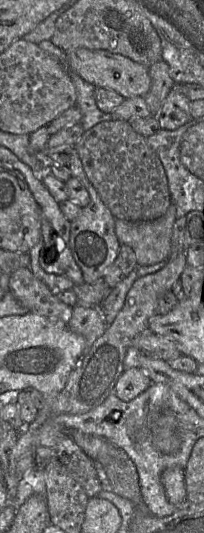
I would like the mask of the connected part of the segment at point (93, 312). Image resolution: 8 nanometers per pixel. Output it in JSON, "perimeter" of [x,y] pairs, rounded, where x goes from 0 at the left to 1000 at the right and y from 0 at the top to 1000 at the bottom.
{"perimeter":[[[377,568],[353,578],[328,612],[353,623],[407,630],[426,651],[441,651],[510,625],[525,608],[485,576]]]}

